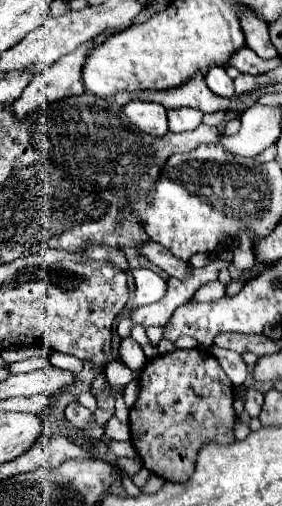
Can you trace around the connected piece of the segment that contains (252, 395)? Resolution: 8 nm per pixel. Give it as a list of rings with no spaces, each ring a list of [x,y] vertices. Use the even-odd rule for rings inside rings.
[[[247,388],[247,390],[245,390],[245,394],[243,394],[243,396],[239,396],[239,398],[243,400],[245,410],[249,412],[249,416],[251,416],[251,418],[255,418],[255,416],[259,416],[259,414],[261,414],[263,394],[261,394],[259,390],[255,390],[255,388]]]

